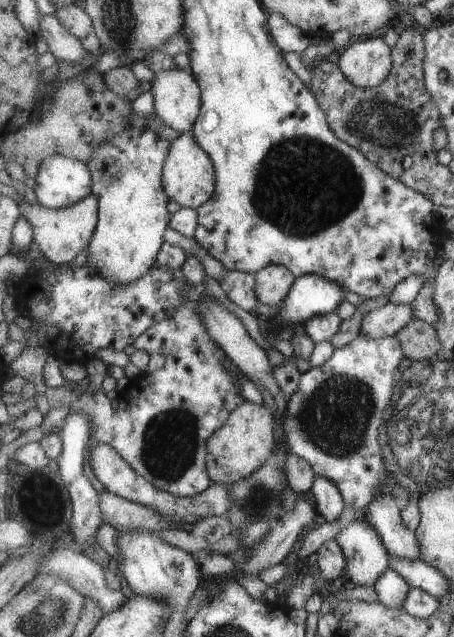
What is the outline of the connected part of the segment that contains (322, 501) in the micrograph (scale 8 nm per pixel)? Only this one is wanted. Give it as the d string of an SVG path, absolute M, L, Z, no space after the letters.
M317 476L310 492L315 496L318 513L328 522L336 520L342 514L345 498L332 480Z

